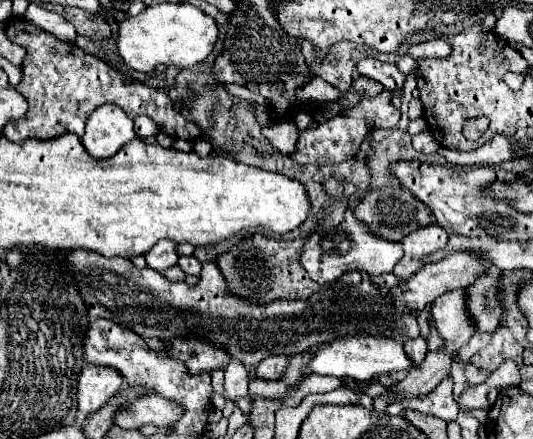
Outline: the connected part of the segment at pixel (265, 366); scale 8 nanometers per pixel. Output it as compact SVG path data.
M271 355L269 359L263 359L263 361L257 365L255 373L257 373L257 377L261 377L261 379L279 379L281 373L285 371L287 363L289 363L287 357L283 357L283 355Z

